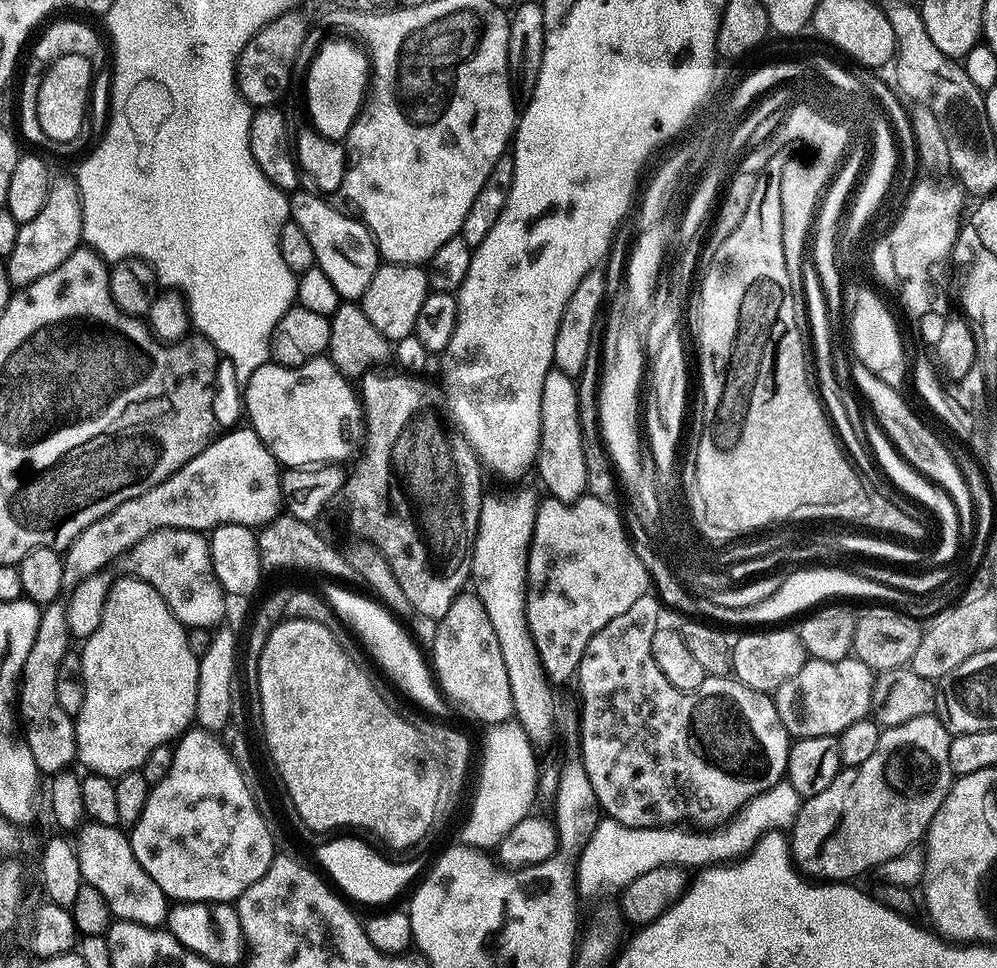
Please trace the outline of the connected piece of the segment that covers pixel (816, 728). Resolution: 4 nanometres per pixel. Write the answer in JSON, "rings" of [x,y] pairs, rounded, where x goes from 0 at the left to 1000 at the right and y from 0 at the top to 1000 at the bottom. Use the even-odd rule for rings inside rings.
{"rings":[[[813,680],[807,682],[804,692],[796,696],[776,716],[780,742],[795,761],[838,760],[857,746],[868,743],[876,735],[876,691],[863,682],[852,680],[841,684],[824,684]]]}

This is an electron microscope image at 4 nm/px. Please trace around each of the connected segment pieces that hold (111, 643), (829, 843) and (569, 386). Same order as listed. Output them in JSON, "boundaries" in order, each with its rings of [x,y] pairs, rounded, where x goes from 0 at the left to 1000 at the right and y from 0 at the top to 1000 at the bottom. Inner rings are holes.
{"boundaries":[[[[127,593],[107,604],[98,651],[79,670],[84,697],[82,733],[74,742],[76,779],[89,799],[115,804],[143,794],[150,775],[169,769],[194,751],[199,725],[201,683],[191,671],[186,646],[177,639],[171,626],[139,595]]],[[[939,738],[913,742],[913,746],[905,746],[896,752],[886,753],[881,762],[881,772],[877,775],[877,779],[873,779],[873,783],[869,783],[869,787],[865,787],[859,793],[844,792],[837,808],[832,808],[832,812],[828,812],[828,816],[824,816],[824,820],[816,820],[803,830],[800,845],[794,850],[792,856],[792,883],[799,898],[807,906],[818,911],[855,911],[858,910],[858,905],[863,905],[866,901],[873,900],[874,897],[875,900],[882,898],[885,890],[893,890],[893,886],[901,886],[901,882],[905,882],[909,877],[920,875],[928,867],[937,841],[941,841],[941,833],[945,833],[949,820],[955,815],[957,803],[953,791],[954,765],[955,760],[952,757],[951,749]]],[[[557,382],[548,386],[544,399],[542,425],[542,465],[539,472],[542,496],[551,513],[575,521],[590,507],[588,502],[588,469],[584,469],[582,443],[582,406],[575,389]]]]}

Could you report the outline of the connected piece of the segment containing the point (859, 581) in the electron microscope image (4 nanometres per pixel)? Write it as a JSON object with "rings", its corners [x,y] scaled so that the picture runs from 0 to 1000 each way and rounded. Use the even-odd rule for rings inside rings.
{"rings":[[[796,589],[791,590],[784,598],[782,607],[774,616],[765,621],[752,625],[750,627],[728,627],[717,624],[713,617],[706,621],[706,628],[710,628],[707,639],[716,642],[720,645],[754,645],[750,647],[774,647],[789,640],[786,640],[796,634],[803,635],[824,623],[844,618],[854,620],[853,618],[871,618],[873,622],[884,622],[904,629],[909,635],[922,640],[932,640],[941,633],[946,632],[948,628],[954,627],[959,621],[962,621],[967,605],[961,594],[955,593],[951,601],[945,603],[947,612],[943,616],[931,616],[929,613],[908,612],[897,606],[881,602],[864,591],[857,589],[853,595],[799,595]]]}

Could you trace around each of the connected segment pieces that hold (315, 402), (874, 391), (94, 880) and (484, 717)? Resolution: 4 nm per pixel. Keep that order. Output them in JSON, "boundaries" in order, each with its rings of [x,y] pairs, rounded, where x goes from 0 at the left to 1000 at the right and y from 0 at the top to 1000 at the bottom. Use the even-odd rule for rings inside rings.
{"boundaries":[[[[332,371],[312,372],[298,380],[284,380],[282,376],[264,376],[244,398],[245,421],[249,425],[248,437],[263,452],[278,479],[286,485],[308,483],[334,477],[345,477],[349,471],[349,450],[345,441],[359,426],[359,409],[353,406],[350,389],[333,377]]],[[[856,373],[855,376],[855,390],[876,425],[880,441],[889,447],[902,469],[914,482],[932,497],[940,500],[953,512],[959,523],[961,533],[969,531],[969,514],[971,514],[971,537],[978,537],[976,514],[972,502],[958,474],[955,473],[948,454],[943,452],[929,437],[925,436],[924,432],[911,419],[905,409],[907,407],[902,402],[891,399],[885,392],[878,389],[863,373]]],[[[95,849],[81,850],[76,862],[74,875],[78,882],[82,907],[85,913],[94,915],[94,919],[98,919],[102,928],[106,928],[113,947],[116,950],[144,955],[148,959],[163,956],[171,931],[156,914],[154,907],[150,907],[150,903],[142,899],[138,886],[134,886],[131,867],[119,854]]],[[[462,611],[451,622],[446,636],[439,642],[431,670],[431,686],[441,715],[456,730],[458,727],[475,743],[482,744],[483,749],[515,743],[512,702],[509,700],[499,658],[484,623],[472,611]]]]}

